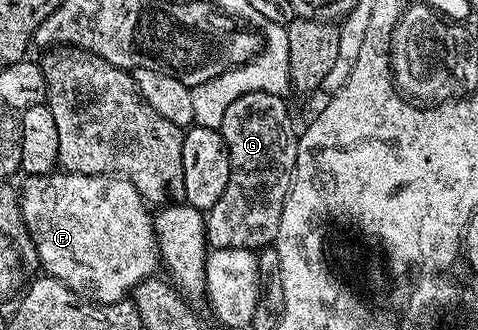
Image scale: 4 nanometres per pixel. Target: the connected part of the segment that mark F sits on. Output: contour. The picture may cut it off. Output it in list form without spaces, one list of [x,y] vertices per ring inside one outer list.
[[[56,170],[50,176],[27,176],[21,184],[19,201],[21,202],[21,212],[25,214],[25,226],[37,246],[37,254],[42,271],[53,279],[61,281],[67,288],[73,289],[77,295],[85,300],[90,300],[96,304],[117,304],[128,299],[131,289],[136,288],[143,280],[148,280],[160,271],[161,261],[159,258],[159,240],[155,236],[155,222],[149,205],[143,199],[143,195],[135,189],[133,182],[123,179],[122,176],[114,174],[104,174],[102,176],[86,176],[80,172],[64,172]]]

